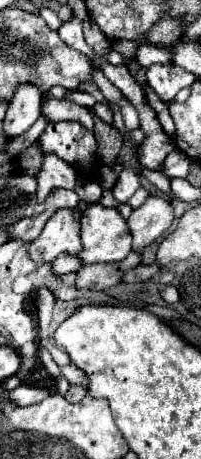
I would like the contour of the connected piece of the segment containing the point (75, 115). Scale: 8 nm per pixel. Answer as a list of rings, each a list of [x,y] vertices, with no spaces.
[[[49,100],[43,104],[41,114],[49,122],[59,122],[59,120],[77,120],[88,130],[94,130],[92,114],[87,108],[69,102],[69,100]]]

